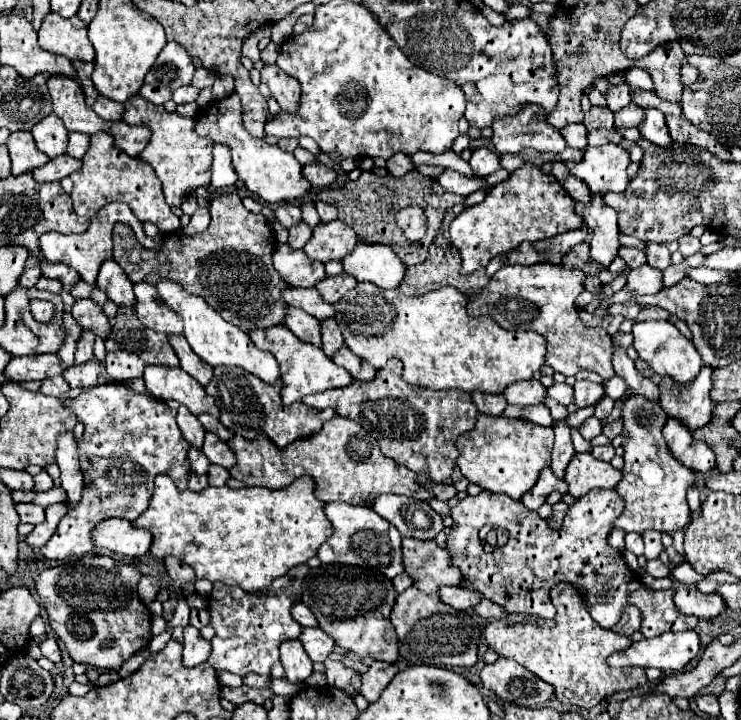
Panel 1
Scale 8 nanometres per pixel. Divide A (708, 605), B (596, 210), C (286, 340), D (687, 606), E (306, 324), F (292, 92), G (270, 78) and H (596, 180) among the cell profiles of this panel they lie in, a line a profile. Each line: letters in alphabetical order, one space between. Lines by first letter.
A D
B
C
E
F G
H

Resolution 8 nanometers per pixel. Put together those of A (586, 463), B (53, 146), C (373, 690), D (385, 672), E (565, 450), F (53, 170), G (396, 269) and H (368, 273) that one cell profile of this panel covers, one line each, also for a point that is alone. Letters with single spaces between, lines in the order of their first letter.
A
B
C D
E
F
G H

